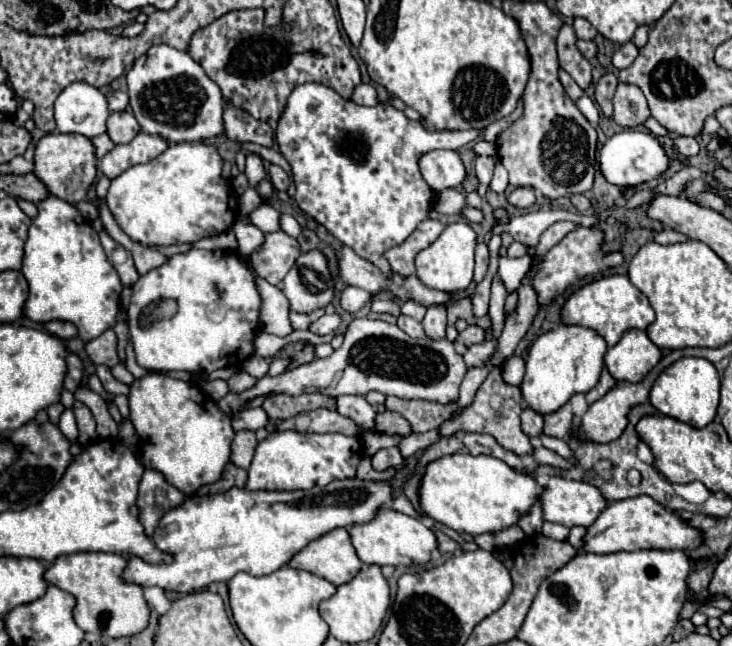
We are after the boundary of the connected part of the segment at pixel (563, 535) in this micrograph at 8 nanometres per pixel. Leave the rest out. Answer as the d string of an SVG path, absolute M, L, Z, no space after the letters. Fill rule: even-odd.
M544 522L544 528L542 528L542 534L552 538L552 540L566 540L570 530L562 524L554 524L554 522Z

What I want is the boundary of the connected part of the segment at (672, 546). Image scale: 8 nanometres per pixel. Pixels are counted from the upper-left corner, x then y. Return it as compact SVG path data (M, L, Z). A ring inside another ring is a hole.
M636 496L618 502L610 502L610 506L598 516L598 520L588 528L584 538L584 552L610 554L622 550L694 550L704 542L700 528L690 526L684 518L680 518L674 510L664 508L650 496Z

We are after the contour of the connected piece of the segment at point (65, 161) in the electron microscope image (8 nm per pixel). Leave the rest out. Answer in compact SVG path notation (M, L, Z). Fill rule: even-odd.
M70 132L70 134L44 134L36 144L34 156L34 174L46 184L48 192L66 200L66 202L80 202L86 200L88 188L96 178L96 148L90 138Z

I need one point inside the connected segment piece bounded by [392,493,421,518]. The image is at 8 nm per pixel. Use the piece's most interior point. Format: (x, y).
(400, 503)

